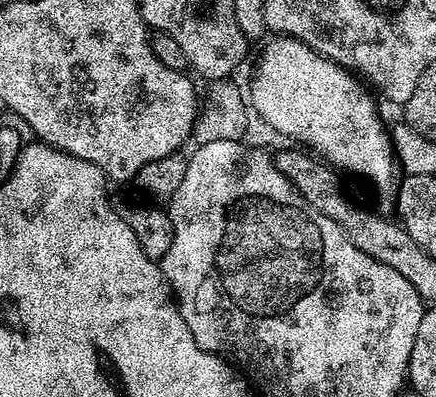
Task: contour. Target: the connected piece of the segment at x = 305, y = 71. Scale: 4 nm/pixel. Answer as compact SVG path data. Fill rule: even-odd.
M284 35L271 40L257 63L251 79L252 86L247 89L252 112L257 112L275 132L290 137L293 140L290 142L312 151L329 163L333 163L337 157L335 165L338 170L346 169L357 177L366 177L379 192L392 194L399 181L399 162L393 151L390 130L387 125L385 129L385 121L373 102L374 94L352 70L337 65L329 57L319 55L301 40ZM333 144L337 144L337 153L332 149Z

